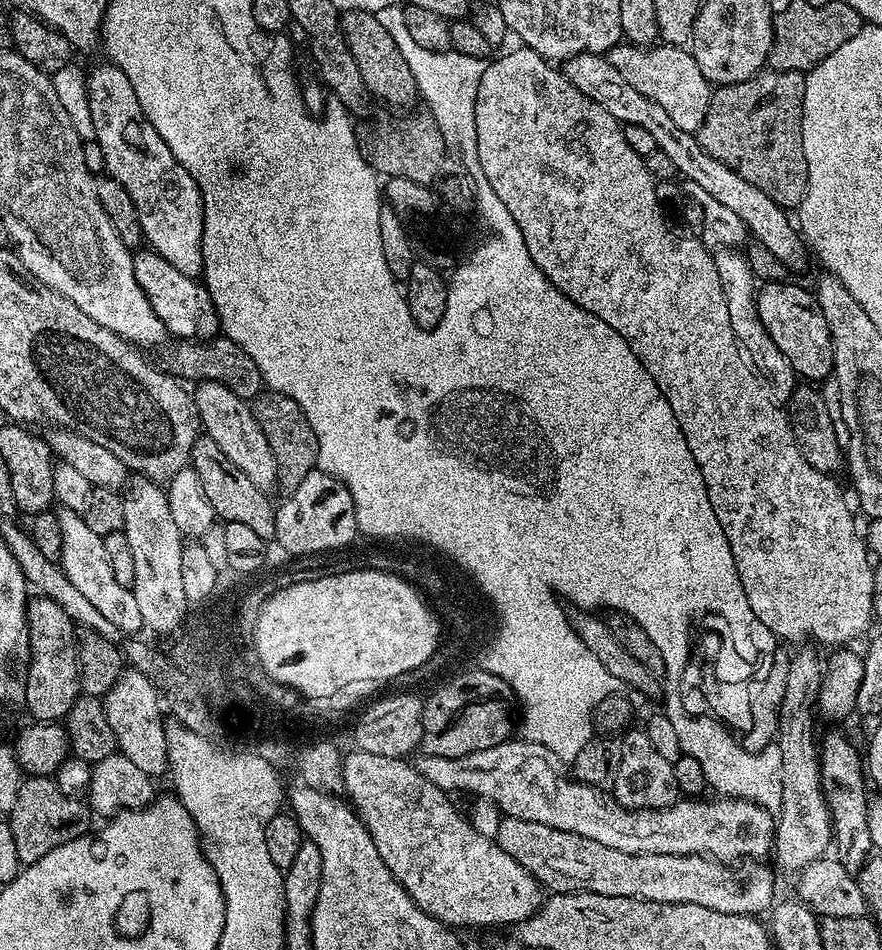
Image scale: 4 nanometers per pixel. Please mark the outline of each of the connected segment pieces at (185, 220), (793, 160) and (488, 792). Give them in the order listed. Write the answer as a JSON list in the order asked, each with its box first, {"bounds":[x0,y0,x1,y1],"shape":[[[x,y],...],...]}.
[{"bounds":[86,62,204,277],"shape":[[[104,62],[92,78],[90,76],[87,79],[86,87],[92,113],[90,128],[94,139],[102,146],[107,175],[122,182],[122,186],[126,186],[130,198],[136,203],[136,209],[140,212],[140,231],[143,237],[152,243],[149,244],[151,251],[166,258],[166,262],[170,262],[170,266],[174,266],[174,270],[178,270],[183,276],[199,277],[204,267],[204,199],[195,178],[176,161],[176,155],[170,150],[170,146],[150,123],[138,102],[138,94],[134,92],[130,78],[121,68],[111,62]]]},{"bounds":[698,70,808,210],"shape":[[[762,70],[746,82],[717,87],[698,133],[700,145],[718,162],[730,166],[786,210],[799,209],[808,189],[808,167],[802,150],[805,94],[805,73]]]},{"bounds":[414,738,770,862],"shape":[[[509,738],[503,740],[498,746],[490,746],[490,750],[474,750],[474,754],[466,754],[462,758],[438,758],[437,756],[417,755],[414,760],[414,767],[418,774],[422,774],[422,778],[426,778],[426,782],[430,782],[434,786],[441,788],[443,792],[455,794],[455,792],[469,792],[472,798],[481,800],[489,800],[496,804],[497,809],[507,818],[518,818],[522,822],[538,822],[542,826],[550,826],[554,830],[566,830],[570,834],[578,834],[582,838],[590,838],[590,842],[602,842],[602,846],[610,846],[610,850],[622,850],[622,854],[674,854],[675,856],[707,856],[711,859],[721,862],[736,862],[732,860],[744,860],[747,856],[760,856],[764,852],[764,836],[763,832],[767,830],[767,820],[770,820],[769,813],[764,811],[764,807],[755,804],[749,800],[737,800],[735,798],[712,798],[709,804],[700,804],[696,798],[680,798],[675,804],[671,804],[668,808],[624,808],[615,798],[603,796],[599,787],[591,784],[584,784],[581,780],[568,776],[564,773],[566,768],[565,761],[560,760],[550,750],[546,750],[546,746],[535,744],[533,740],[525,740],[523,738]]]}]

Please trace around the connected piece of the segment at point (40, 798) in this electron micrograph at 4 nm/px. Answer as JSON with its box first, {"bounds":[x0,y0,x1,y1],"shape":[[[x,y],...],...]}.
{"bounds":[10,776,94,865],"shape":[[[28,776],[21,783],[18,802],[14,802],[14,810],[10,813],[14,843],[18,846],[21,865],[38,862],[50,854],[50,850],[85,835],[91,820],[94,820],[94,816],[89,805],[83,799],[62,794],[52,776]]]}

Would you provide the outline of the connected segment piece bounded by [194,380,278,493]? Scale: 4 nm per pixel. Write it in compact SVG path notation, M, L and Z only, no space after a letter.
M216 380L199 381L194 388L194 399L203 435L214 438L222 454L226 454L226 458L230 458L230 462L234 462L234 466L238 466L238 470L242 470L242 474L254 482L254 486L271 493L272 487L275 489L278 484L276 459L270 450L270 442L266 442L262 426L254 418L251 403L238 398L234 390L222 386Z

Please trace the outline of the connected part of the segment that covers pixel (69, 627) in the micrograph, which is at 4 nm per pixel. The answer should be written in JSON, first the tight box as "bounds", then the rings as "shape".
{"bounds":[24,594,82,722],"shape":[[[36,594],[28,601],[28,637],[32,659],[28,662],[28,685],[24,695],[26,712],[28,708],[31,719],[36,722],[63,721],[82,696],[77,625],[61,605]]]}

